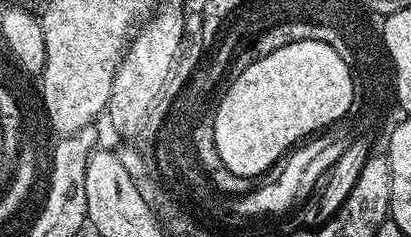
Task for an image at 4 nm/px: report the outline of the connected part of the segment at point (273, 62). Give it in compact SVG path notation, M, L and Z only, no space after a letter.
M312 39L279 48L249 64L244 72L232 79L236 82L234 89L223 92L214 116L216 152L220 152L220 160L224 160L228 172L236 172L236 176L251 180L257 179L257 174L264 173L269 166L277 167L283 155L303 140L325 131L325 126L333 122L342 122L353 96L348 65L328 44Z

